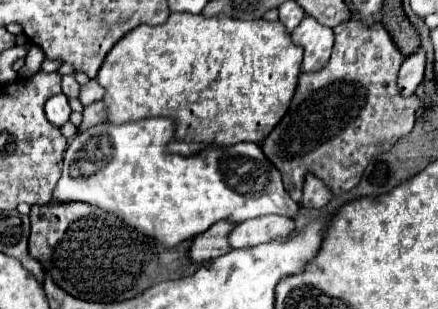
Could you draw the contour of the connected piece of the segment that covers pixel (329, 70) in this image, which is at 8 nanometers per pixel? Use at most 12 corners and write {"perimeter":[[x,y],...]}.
{"perimeter":[[334,27],[260,143],[298,201],[334,195],[414,127],[402,55],[378,27]]}

